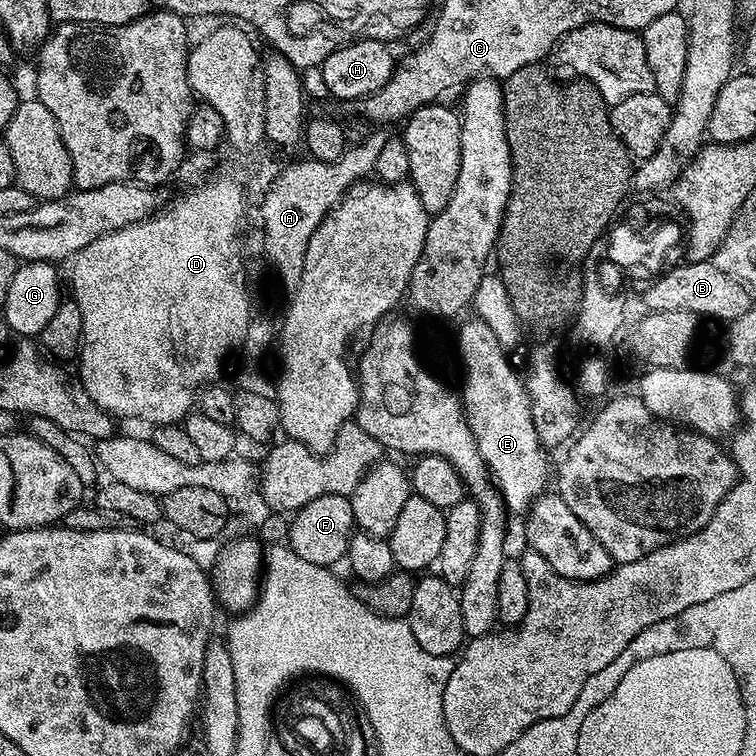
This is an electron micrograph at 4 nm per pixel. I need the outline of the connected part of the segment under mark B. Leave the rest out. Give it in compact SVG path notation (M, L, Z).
M693 260L683 263L677 268L670 269L671 267L669 267L663 274L657 275L653 279L657 280L644 292L645 309L654 312L686 310L701 318L713 316L716 320L731 322L742 318L742 314L746 314L746 310L754 307L753 293L750 289L730 274L718 270L718 266L712 260Z

